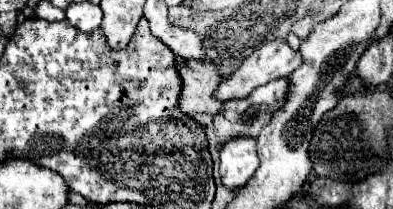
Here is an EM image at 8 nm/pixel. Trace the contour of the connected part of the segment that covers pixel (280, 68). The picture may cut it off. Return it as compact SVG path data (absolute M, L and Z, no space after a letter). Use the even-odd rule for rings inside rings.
M284 40L268 42L268 44L264 44L262 48L254 50L226 80L222 80L220 88L216 88L214 98L216 98L216 100L222 100L222 102L226 102L226 100L238 100L238 98L248 98L248 94L250 94L254 88L258 88L258 86L262 86L262 84L266 84L266 82L272 82L272 80L290 76L298 66L300 66L300 54L294 52L294 50L288 46L288 42L284 42Z

